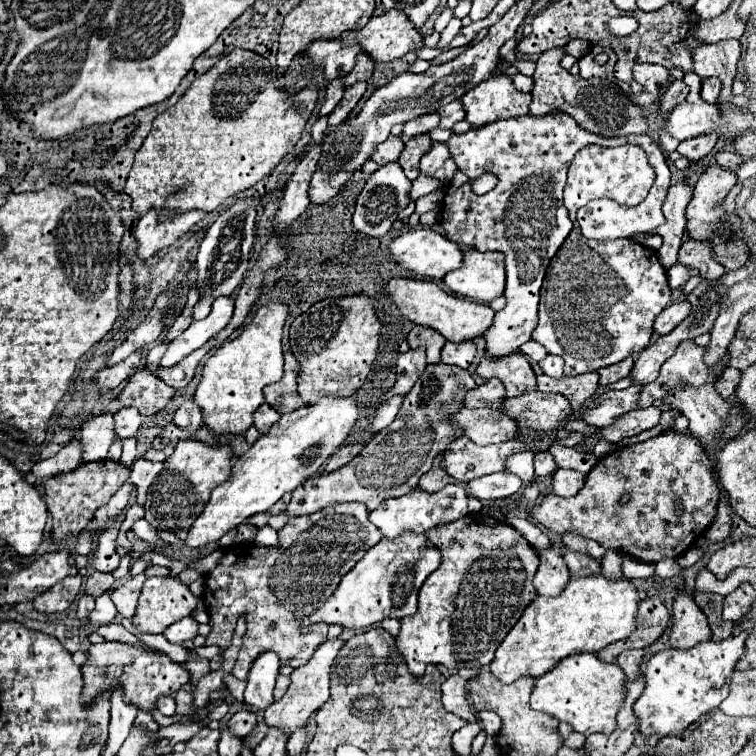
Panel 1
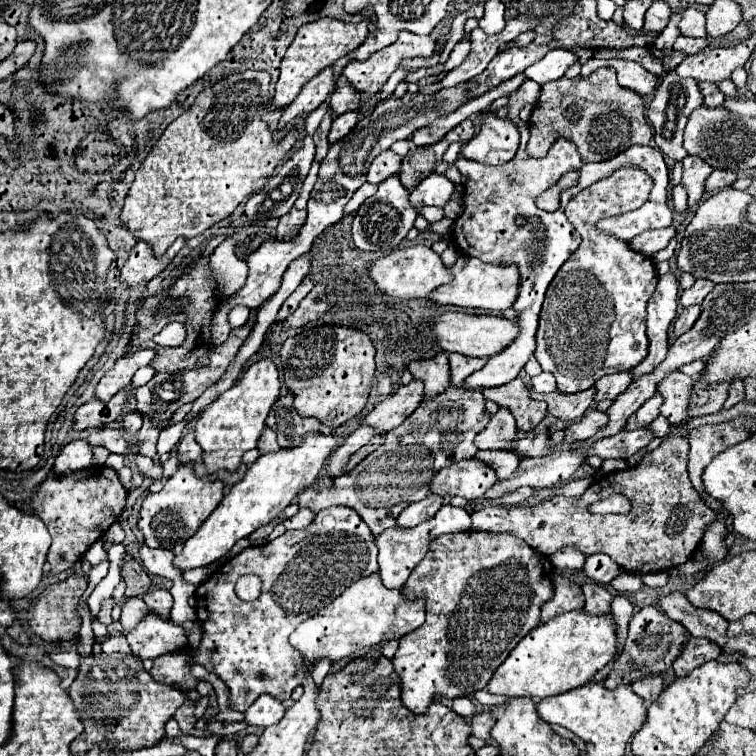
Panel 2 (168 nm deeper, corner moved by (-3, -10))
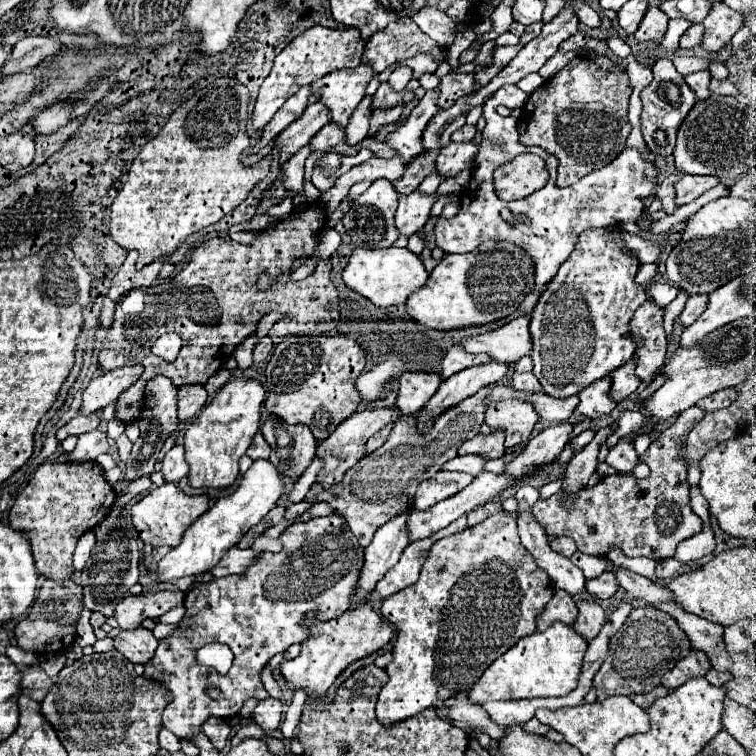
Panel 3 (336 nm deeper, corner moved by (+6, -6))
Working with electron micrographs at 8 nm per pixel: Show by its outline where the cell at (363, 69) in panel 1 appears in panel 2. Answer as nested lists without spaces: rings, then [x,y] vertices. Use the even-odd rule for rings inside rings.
[[[340,85],[332,97],[330,97],[330,109],[332,109],[332,119],[340,117],[342,113],[348,111],[356,111],[358,109],[358,95],[354,95],[354,91],[350,91],[350,85]]]

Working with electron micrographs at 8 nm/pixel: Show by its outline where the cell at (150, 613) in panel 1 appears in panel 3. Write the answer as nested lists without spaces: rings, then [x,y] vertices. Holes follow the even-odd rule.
[[[145,627],[121,631],[115,637],[115,649],[123,653],[131,663],[147,663],[153,657],[157,645],[159,639],[155,639],[153,631]]]

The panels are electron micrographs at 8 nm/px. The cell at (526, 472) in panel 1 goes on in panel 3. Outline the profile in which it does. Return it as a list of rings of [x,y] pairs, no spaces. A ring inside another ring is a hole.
[[[459,455],[443,465],[447,471],[465,471],[469,475],[479,475],[485,469],[487,459],[483,455]]]

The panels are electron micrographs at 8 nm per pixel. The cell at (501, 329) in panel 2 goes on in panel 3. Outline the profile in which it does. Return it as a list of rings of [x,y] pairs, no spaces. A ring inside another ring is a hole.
[[[521,315],[493,331],[465,337],[459,345],[471,353],[485,353],[501,363],[515,363],[531,351],[529,317]]]

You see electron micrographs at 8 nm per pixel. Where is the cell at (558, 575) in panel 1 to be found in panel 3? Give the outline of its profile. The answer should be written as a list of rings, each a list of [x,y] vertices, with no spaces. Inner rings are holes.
[[[555,589],[553,599],[545,605],[541,615],[537,617],[537,629],[545,631],[551,623],[563,621],[563,623],[575,623],[577,619],[577,607],[573,597],[567,591]]]

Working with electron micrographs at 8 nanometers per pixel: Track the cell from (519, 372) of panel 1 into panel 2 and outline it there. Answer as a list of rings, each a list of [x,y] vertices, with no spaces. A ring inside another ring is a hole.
[[[520,377],[512,379],[508,385],[484,389],[482,395],[488,401],[494,401],[498,407],[508,409],[516,419],[518,431],[528,433],[536,429],[538,423],[546,417],[546,403],[530,399],[530,391]]]

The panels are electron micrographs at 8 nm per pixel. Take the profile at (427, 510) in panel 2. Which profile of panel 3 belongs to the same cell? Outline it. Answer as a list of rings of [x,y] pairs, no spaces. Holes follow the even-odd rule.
[[[411,509],[403,511],[401,515],[395,515],[373,535],[371,545],[365,549],[365,565],[361,571],[357,591],[353,595],[353,605],[367,599],[367,595],[375,589],[375,583],[381,579],[381,575],[385,575],[385,571],[389,571],[399,561],[403,549],[409,545],[409,515]]]

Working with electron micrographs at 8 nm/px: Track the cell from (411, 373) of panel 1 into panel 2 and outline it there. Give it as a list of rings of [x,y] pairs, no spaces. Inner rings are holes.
[[[412,381],[410,385],[398,387],[390,397],[378,403],[364,419],[362,425],[372,427],[376,433],[384,435],[396,429],[408,415],[416,411],[422,401],[422,383]]]

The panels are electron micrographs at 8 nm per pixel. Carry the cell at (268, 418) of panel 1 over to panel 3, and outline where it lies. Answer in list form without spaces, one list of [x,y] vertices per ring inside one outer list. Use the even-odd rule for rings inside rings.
[[[257,433],[255,439],[253,439],[253,443],[251,443],[251,447],[247,449],[247,455],[249,455],[251,459],[267,459],[269,453],[271,453],[271,447],[269,447],[267,441],[263,439],[263,435]]]

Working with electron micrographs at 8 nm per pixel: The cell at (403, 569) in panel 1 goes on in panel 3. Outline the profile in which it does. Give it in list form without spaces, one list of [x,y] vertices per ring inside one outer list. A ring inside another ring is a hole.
[[[371,601],[359,603],[325,623],[321,623],[317,615],[305,615],[305,627],[309,627],[309,639],[301,641],[299,657],[281,663],[281,673],[289,681],[291,689],[303,687],[309,695],[323,695],[349,663],[385,647],[395,635],[393,625],[379,615]]]

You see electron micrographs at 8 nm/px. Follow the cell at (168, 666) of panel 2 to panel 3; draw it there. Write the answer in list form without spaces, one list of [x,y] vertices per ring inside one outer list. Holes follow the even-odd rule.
[[[333,513],[327,517],[309,519],[305,523],[293,523],[279,535],[279,541],[283,549],[279,553],[271,551],[259,553],[257,563],[253,563],[253,567],[247,567],[243,579],[239,579],[237,575],[215,577],[213,581],[195,585],[191,591],[187,591],[185,617],[171,635],[161,639],[153,659],[145,663],[145,677],[163,683],[173,693],[173,701],[163,711],[163,725],[177,737],[191,739],[193,735],[199,733],[199,729],[187,727],[201,727],[211,715],[221,719],[237,715],[249,697],[255,697],[257,701],[269,697],[261,683],[261,669],[269,663],[273,655],[305,639],[305,629],[299,625],[301,617],[307,611],[319,611],[323,619],[333,619],[351,605],[351,597],[363,567],[363,549],[357,543],[357,539],[353,539],[353,533],[349,531],[349,525],[341,515]],[[215,641],[229,645],[229,649],[235,655],[233,667],[229,669],[227,675],[219,675],[213,667],[203,667],[197,665],[195,661],[195,651]],[[209,687],[219,687],[221,695],[217,699],[211,699],[207,695]]]

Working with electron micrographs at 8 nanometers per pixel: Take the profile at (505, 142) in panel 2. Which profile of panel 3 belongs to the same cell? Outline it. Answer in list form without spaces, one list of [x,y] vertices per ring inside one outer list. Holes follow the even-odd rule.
[[[469,141],[469,143],[449,143],[447,147],[441,149],[441,153],[437,157],[437,171],[443,177],[451,177],[451,175],[459,173],[461,169],[471,167],[479,147],[481,147],[481,143],[475,143],[475,141]]]

